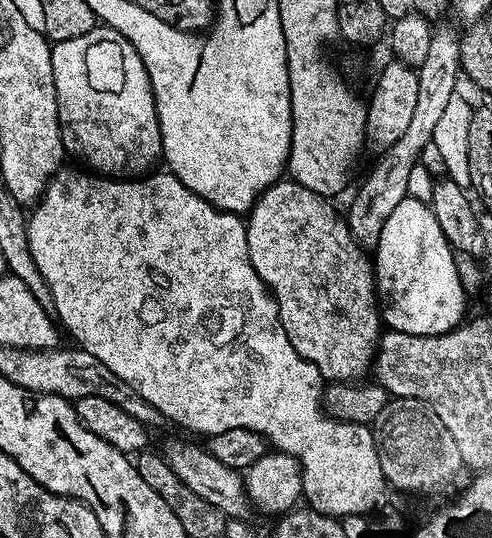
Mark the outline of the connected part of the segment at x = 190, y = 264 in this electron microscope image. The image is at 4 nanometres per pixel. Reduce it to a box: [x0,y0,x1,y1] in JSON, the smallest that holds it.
[26,170,384,520]

